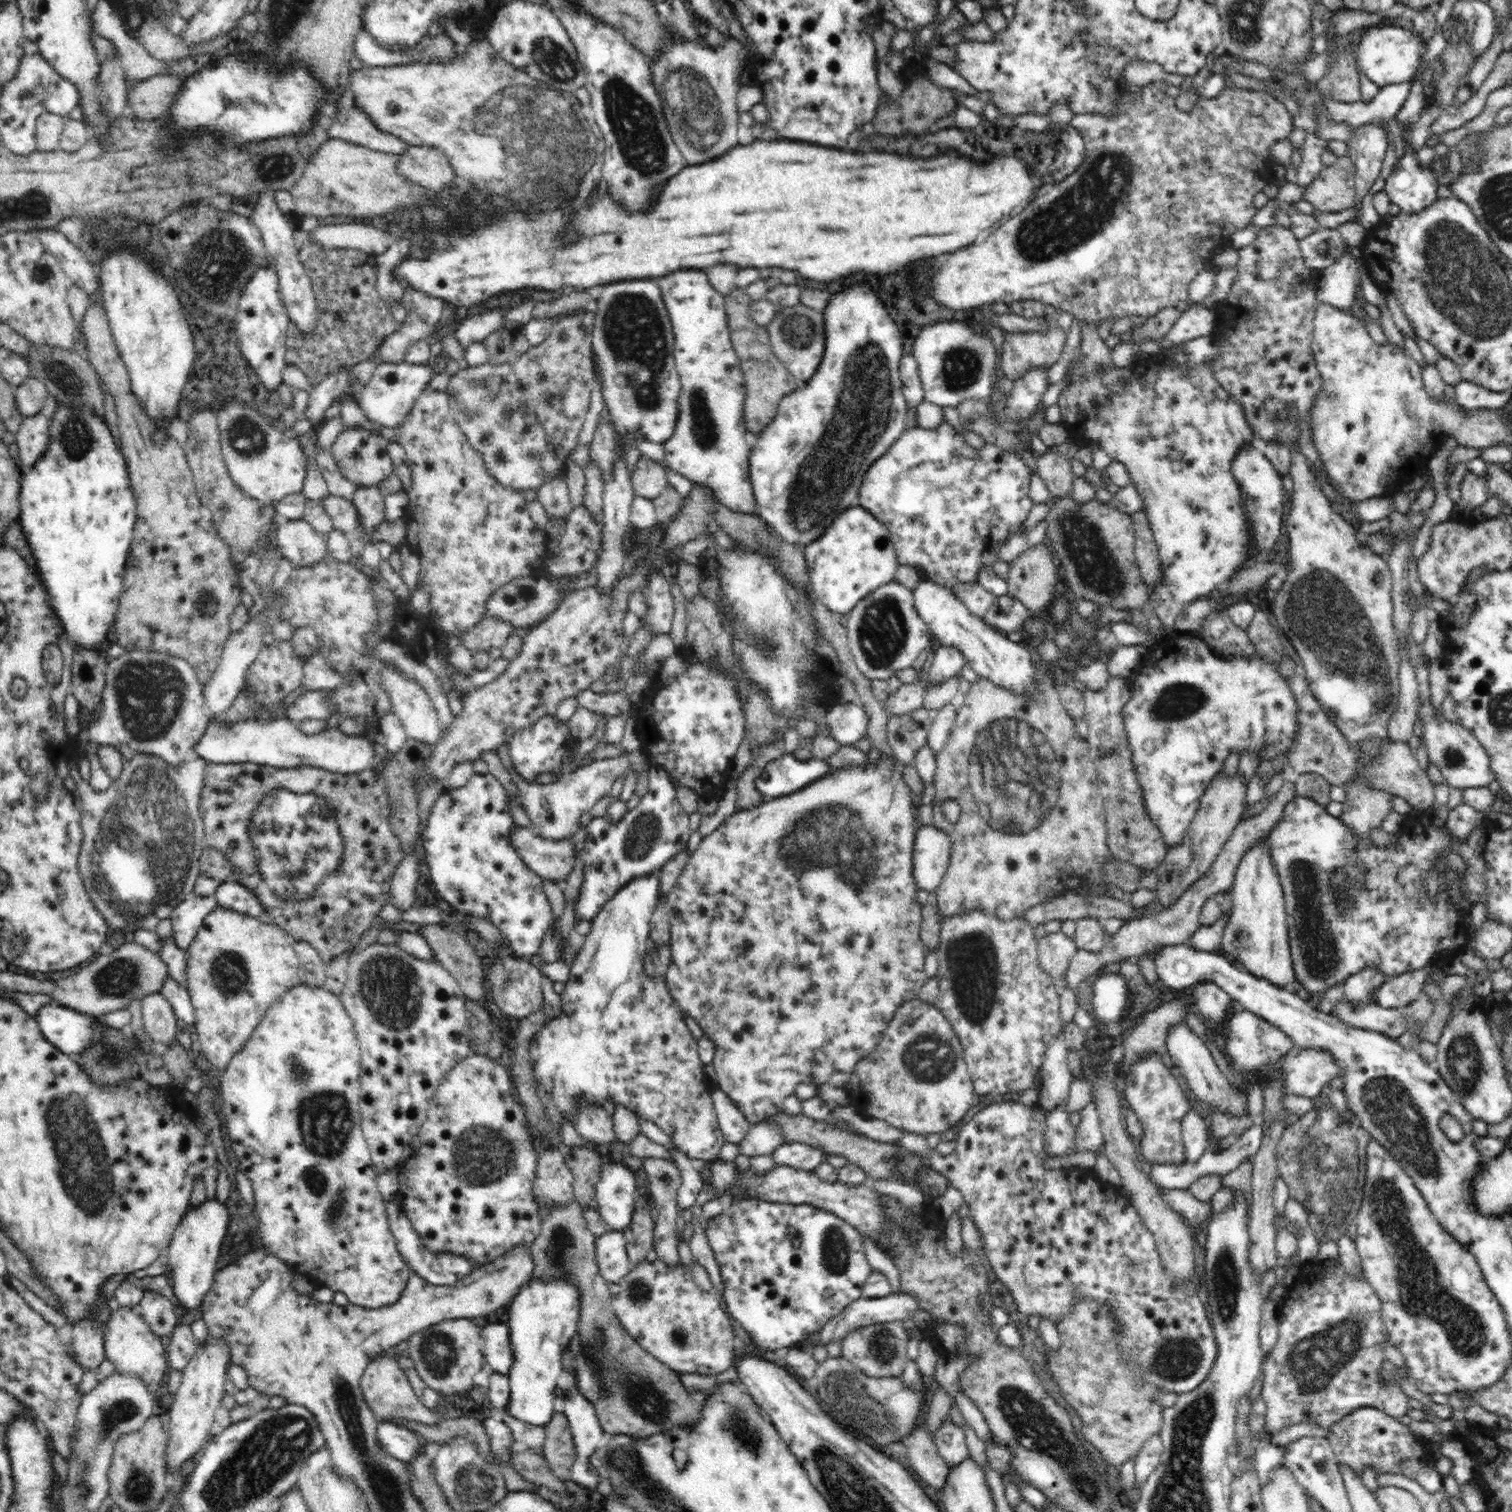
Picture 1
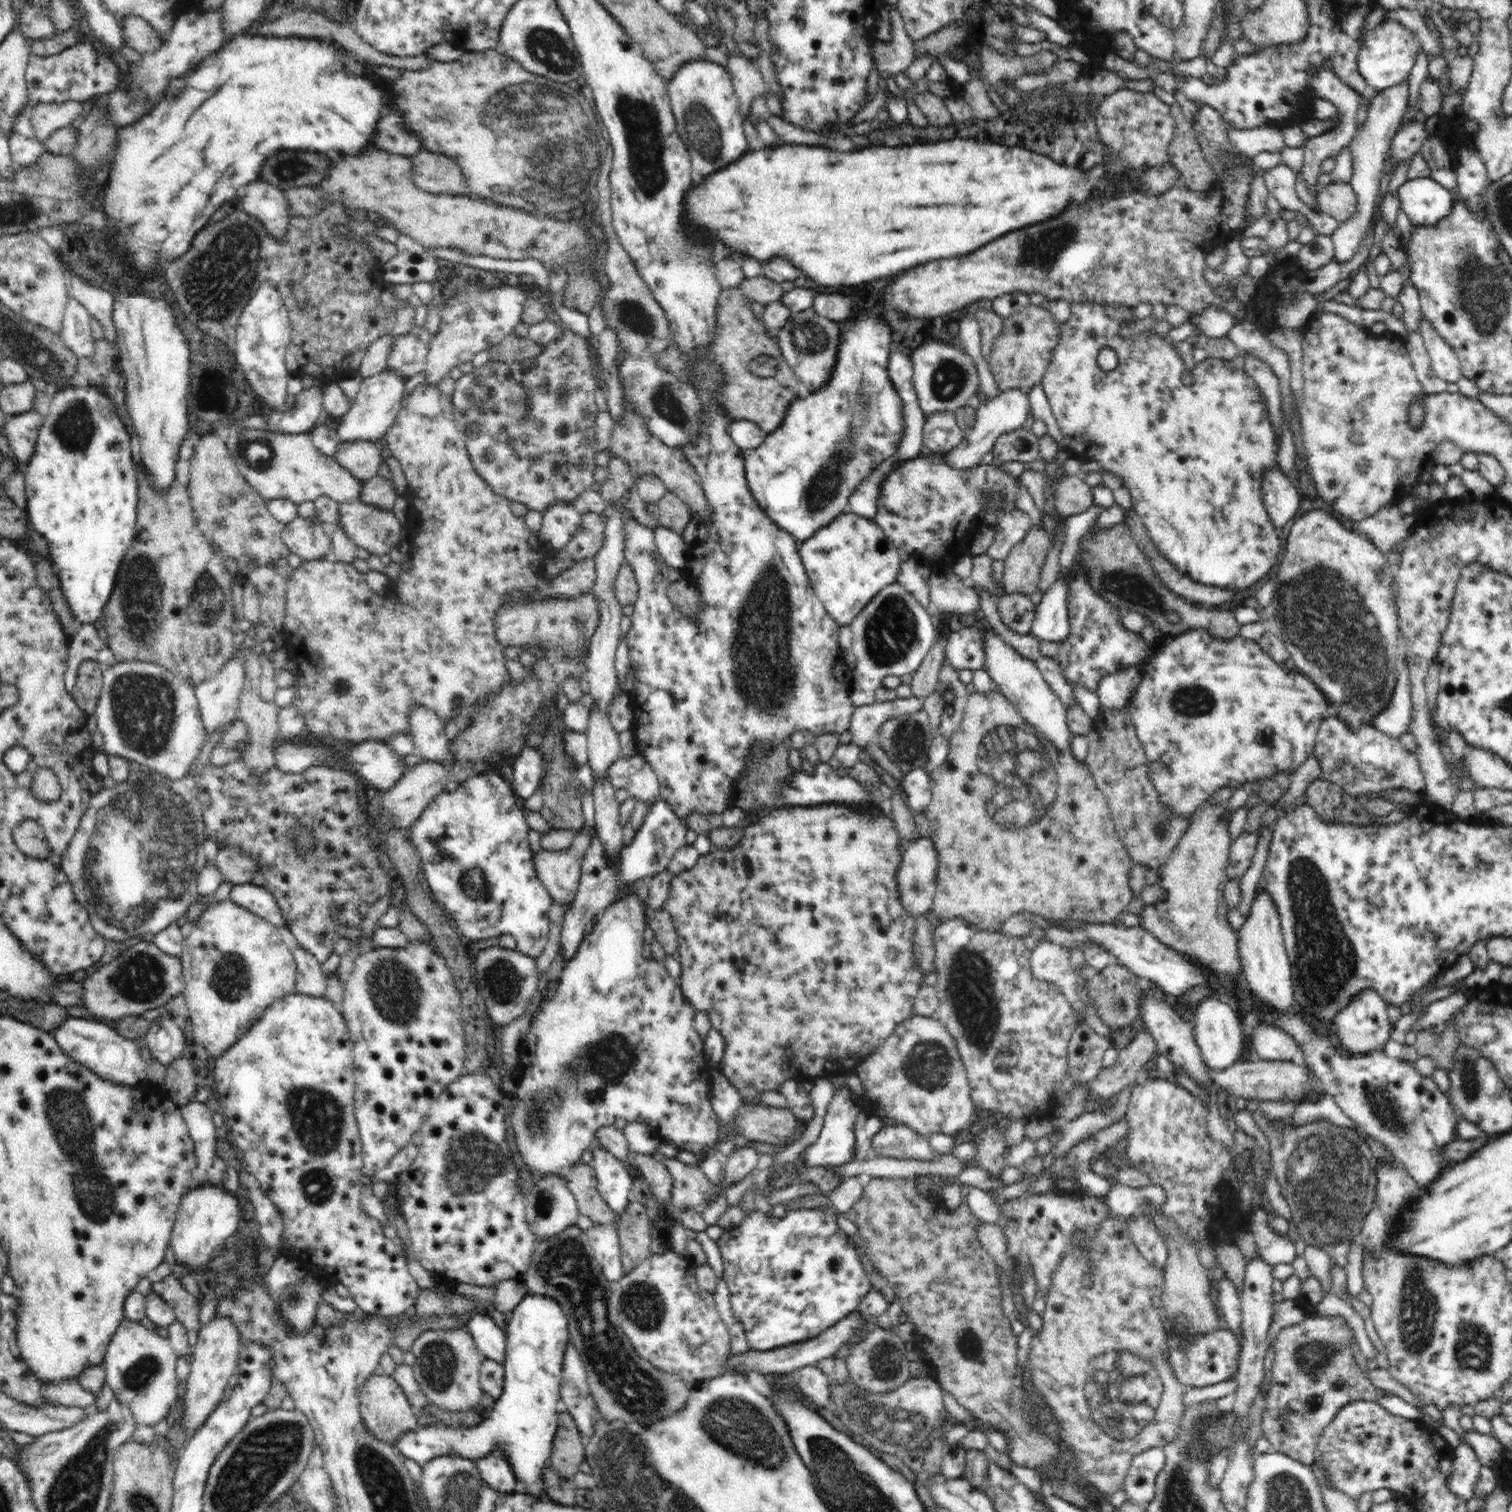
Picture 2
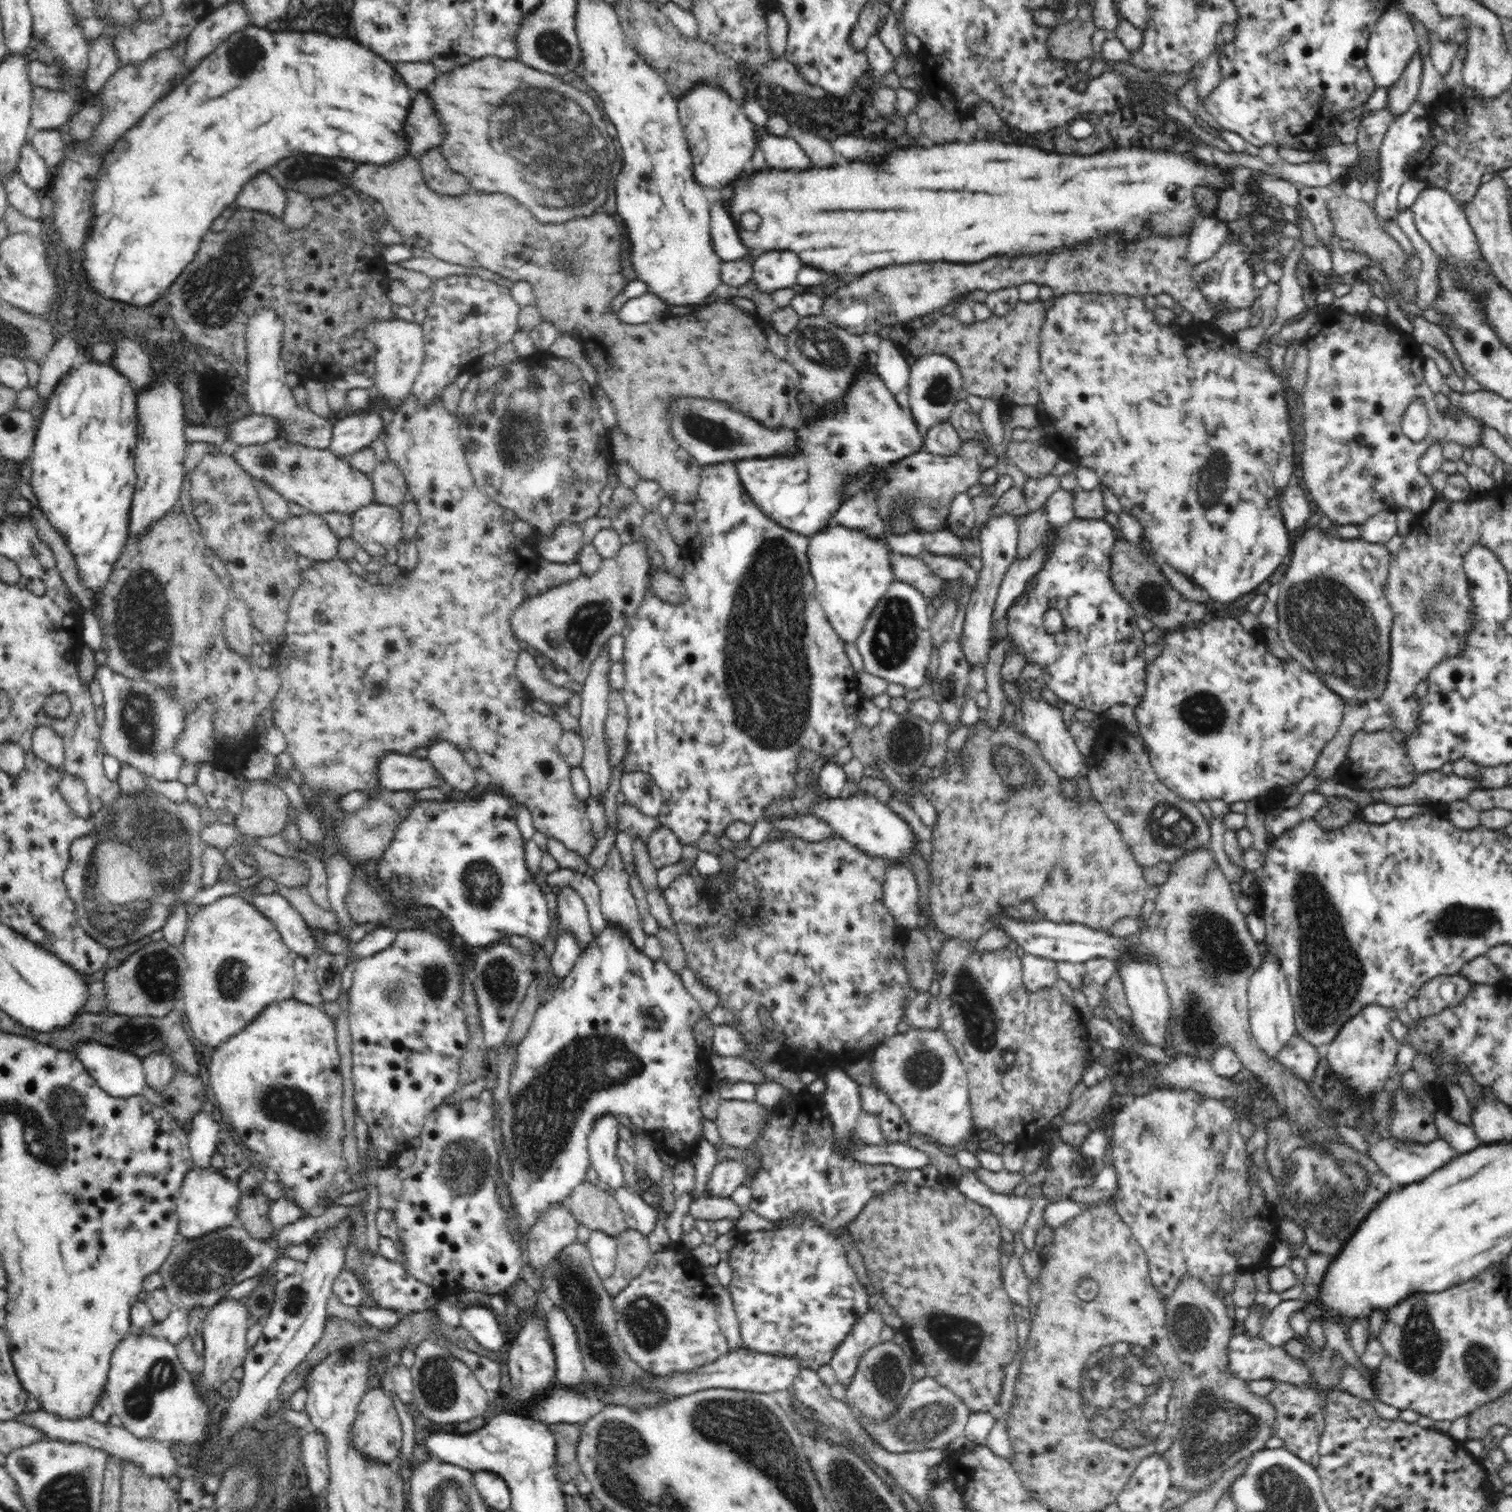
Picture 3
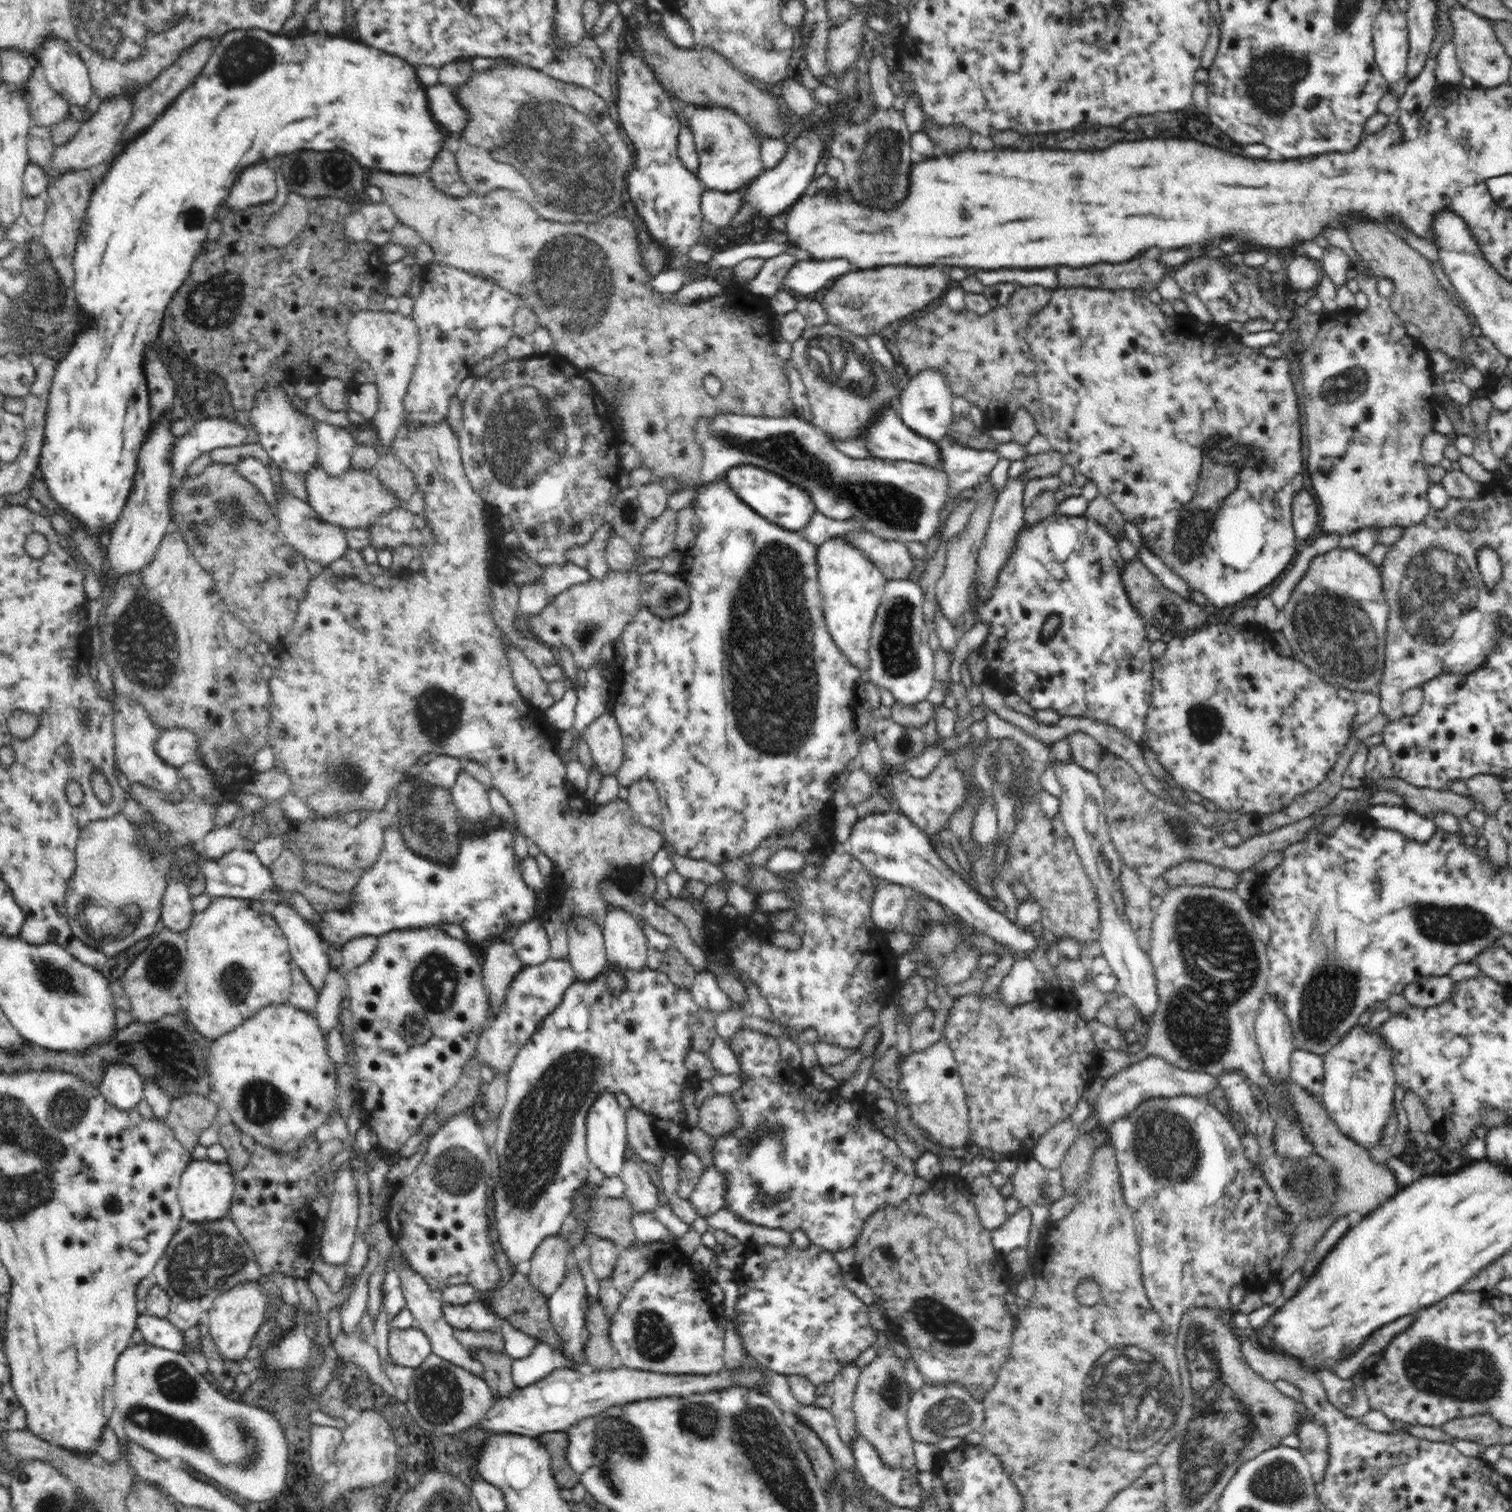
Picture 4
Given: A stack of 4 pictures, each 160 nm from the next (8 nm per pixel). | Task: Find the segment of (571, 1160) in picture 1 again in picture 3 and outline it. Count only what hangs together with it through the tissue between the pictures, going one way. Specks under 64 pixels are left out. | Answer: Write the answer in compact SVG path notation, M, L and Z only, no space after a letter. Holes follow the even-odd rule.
M584 1180L564 1202L579 1224L618 1237L627 1229L623 1210L614 1194Z

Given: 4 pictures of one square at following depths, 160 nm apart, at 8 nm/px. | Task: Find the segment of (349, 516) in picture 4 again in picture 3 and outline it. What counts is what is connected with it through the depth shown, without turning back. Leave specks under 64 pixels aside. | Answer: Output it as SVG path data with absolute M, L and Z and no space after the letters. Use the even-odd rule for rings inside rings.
M273 439L265 444L236 446L233 458L250 474L252 480L266 481L270 489L287 501L303 506L307 512L352 514L362 506L374 503L374 487L367 474L354 469L349 462L332 455L329 449L316 449Z

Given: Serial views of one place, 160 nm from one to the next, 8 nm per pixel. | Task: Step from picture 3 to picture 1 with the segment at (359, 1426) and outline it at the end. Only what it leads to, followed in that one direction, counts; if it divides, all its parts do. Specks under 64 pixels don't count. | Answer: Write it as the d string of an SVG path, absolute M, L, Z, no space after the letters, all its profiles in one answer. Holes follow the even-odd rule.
M395 1351L383 1353L378 1359L370 1362L361 1379L361 1390L364 1399L371 1408L374 1417L379 1422L396 1423L396 1420L420 1422L420 1424L438 1424L443 1420L443 1415L437 1408L428 1408L416 1397L406 1372L399 1368L398 1353Z

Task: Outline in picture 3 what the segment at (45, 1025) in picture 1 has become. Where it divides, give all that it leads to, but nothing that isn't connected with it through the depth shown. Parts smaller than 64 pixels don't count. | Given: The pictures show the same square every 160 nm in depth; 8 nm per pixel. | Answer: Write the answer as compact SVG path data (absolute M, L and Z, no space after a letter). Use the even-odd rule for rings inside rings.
M82 1040L76 1046L73 1054L81 1060L81 1063L86 1067L90 1076L98 1083L98 1086L110 1096L130 1098L141 1094L144 1086L147 1085L143 1061L139 1056L131 1052L124 1052L117 1048L108 1048L108 1046L104 1046L101 1042Z

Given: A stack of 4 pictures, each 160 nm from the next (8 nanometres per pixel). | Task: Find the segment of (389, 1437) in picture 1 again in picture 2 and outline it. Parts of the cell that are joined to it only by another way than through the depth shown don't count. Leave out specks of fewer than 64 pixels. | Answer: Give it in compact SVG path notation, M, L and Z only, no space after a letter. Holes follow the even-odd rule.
M527 1294L518 1302L518 1306L511 1312L505 1330L506 1339L506 1360L503 1362L505 1380L503 1392L495 1401L492 1412L479 1426L468 1427L466 1430L452 1430L452 1428L434 1428L433 1426L422 1427L418 1432L411 1431L404 1434L394 1442L405 1456L416 1461L420 1466L438 1456L453 1454L462 1458L482 1458L492 1454L492 1450L499 1448L505 1459L513 1468L516 1478L523 1486L522 1492L534 1497L536 1501L550 1500L547 1497L545 1483L542 1481L542 1470L550 1466L550 1454L552 1454L552 1440L558 1429L558 1400L561 1399L562 1365L564 1364L564 1354L569 1343L569 1324L562 1307L549 1296Z

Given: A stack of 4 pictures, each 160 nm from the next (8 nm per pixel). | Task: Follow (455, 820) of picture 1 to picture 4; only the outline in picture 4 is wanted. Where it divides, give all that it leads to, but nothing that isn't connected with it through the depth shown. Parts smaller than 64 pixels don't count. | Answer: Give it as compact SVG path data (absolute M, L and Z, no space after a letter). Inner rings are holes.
M397 814L392 820L392 824L387 830L383 832L384 844L376 862L369 867L368 870L362 874L360 881L352 890L352 904L348 908L340 908L340 910L328 910L328 912L322 913L322 919L319 925L310 924L312 928L315 928L322 941L327 946L334 945L336 949L342 949L350 940L354 938L359 938L362 936L366 937L380 937L382 934L390 933L391 931L400 930L412 930L420 927L433 926L435 924L458 924L464 930L467 935L467 941L480 944L482 941L489 939L490 937L497 936L503 937L510 935L511 932L526 922L532 922L539 919L540 915L538 909L536 909L536 892L532 891L524 880L522 879L522 874L520 871L520 865L516 865L516 859L514 859L514 828L508 827L503 821L502 824L494 823L492 827L474 829L471 830L469 827L464 826L460 832L458 832L458 854L454 858L454 862L450 864L438 864L437 862L432 862L419 854L416 854L407 844L404 842L402 835L399 830L399 822L397 821Z

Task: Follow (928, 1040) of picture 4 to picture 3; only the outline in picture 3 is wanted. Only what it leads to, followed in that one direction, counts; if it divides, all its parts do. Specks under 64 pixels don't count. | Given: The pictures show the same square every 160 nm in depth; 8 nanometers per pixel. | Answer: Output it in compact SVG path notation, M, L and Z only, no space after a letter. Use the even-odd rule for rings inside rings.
M929 991L917 992L909 1004L904 1014L903 1027L916 1030L939 1029L941 1011L936 996Z

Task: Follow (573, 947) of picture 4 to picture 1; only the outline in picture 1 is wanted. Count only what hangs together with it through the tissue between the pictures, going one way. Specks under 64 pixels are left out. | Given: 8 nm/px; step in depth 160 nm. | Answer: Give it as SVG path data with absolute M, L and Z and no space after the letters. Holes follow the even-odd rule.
M515 825L510 832L510 841L531 872L555 885L566 881L579 858L574 855L574 843L570 838L542 838L534 834L532 828Z

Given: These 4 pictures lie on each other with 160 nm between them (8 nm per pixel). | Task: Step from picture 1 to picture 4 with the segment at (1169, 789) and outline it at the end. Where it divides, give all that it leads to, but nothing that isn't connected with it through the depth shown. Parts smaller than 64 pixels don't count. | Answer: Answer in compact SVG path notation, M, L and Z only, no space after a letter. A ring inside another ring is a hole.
M1219 620L1204 628L1199 628L1193 635L1178 636L1171 639L1166 646L1161 658L1153 661L1152 700L1146 714L1144 738L1147 746L1156 754L1163 768L1172 776L1173 784L1177 784L1183 790L1198 792L1202 798L1214 802L1218 809L1225 811L1238 810L1241 813L1251 812L1257 817L1281 811L1294 802L1296 796L1306 794L1314 790L1318 784L1328 778L1328 772L1334 768L1336 760L1341 752L1344 752L1346 743L1351 739L1352 724L1357 721L1356 708L1357 693L1344 687L1335 687L1326 683L1310 670L1303 662L1292 657L1287 657L1276 652L1273 642L1268 636L1254 631L1238 630L1230 622Z

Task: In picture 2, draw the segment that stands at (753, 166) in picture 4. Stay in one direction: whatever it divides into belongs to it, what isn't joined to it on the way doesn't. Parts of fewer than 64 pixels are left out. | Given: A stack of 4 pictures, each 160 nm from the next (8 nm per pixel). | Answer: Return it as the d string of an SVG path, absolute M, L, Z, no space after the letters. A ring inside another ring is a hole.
M691 61L676 70L666 90L680 138L690 155L692 174L704 178L750 151L743 127L746 118L740 112L731 74L724 67L710 61Z

